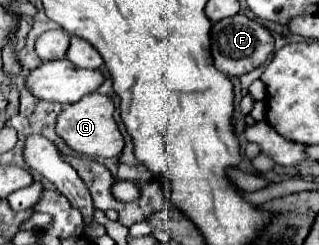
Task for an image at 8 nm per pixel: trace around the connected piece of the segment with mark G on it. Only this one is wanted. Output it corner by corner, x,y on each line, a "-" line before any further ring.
92,93
82,97
78,103
66,105
66,111
58,115
56,129
58,135
76,151
86,157
116,157
124,149
124,137
118,131
118,125
114,121
114,103
110,97

